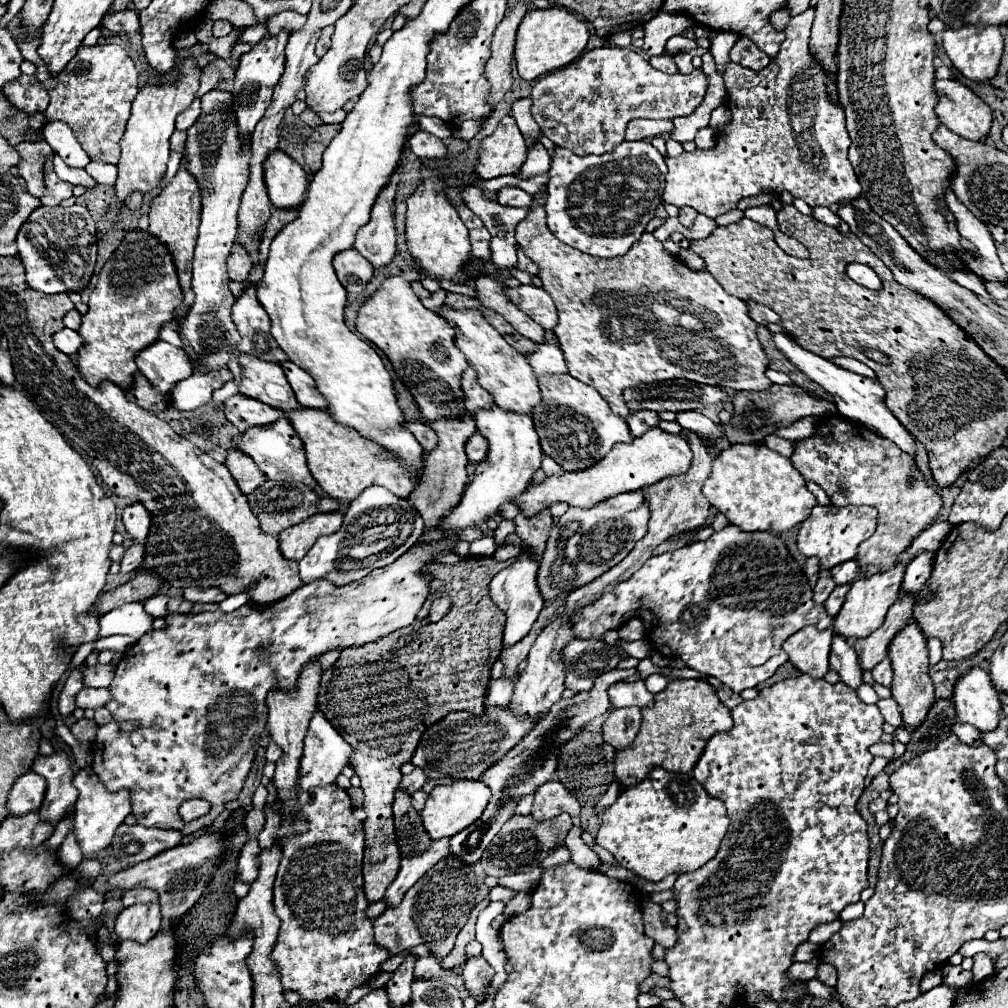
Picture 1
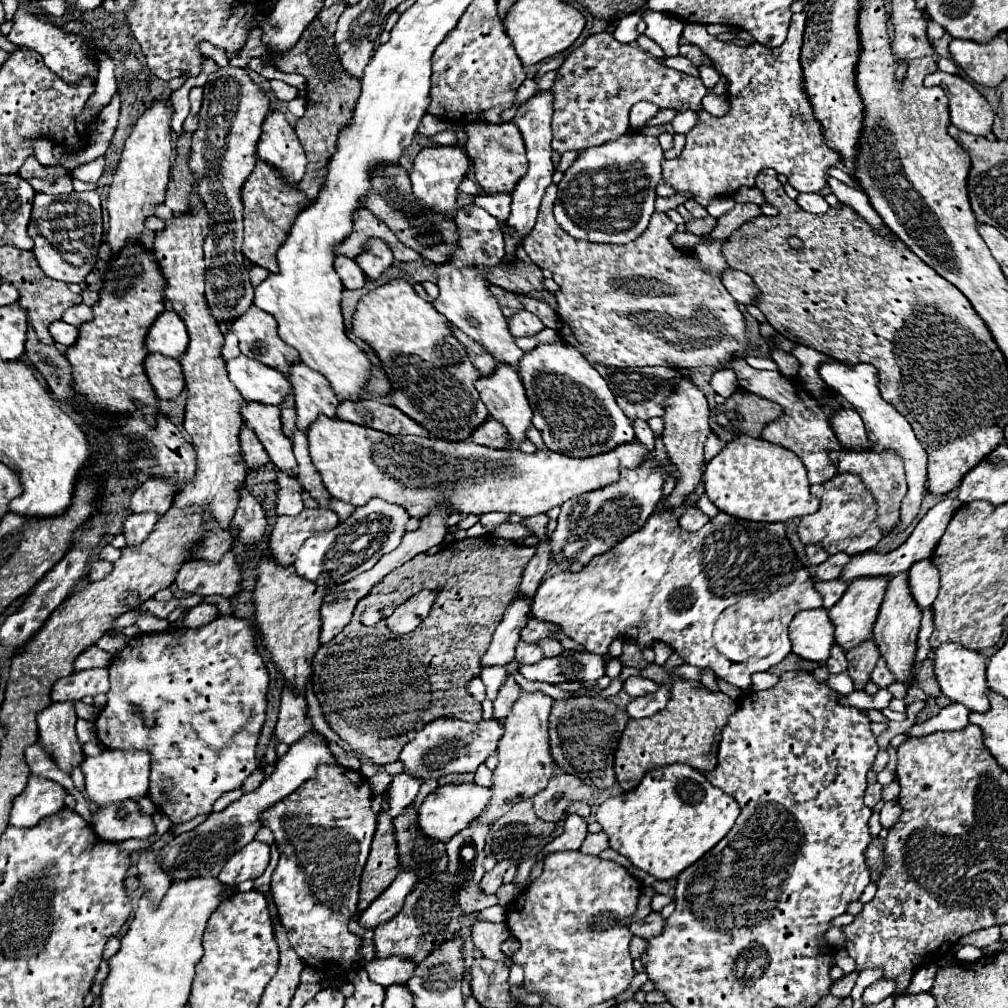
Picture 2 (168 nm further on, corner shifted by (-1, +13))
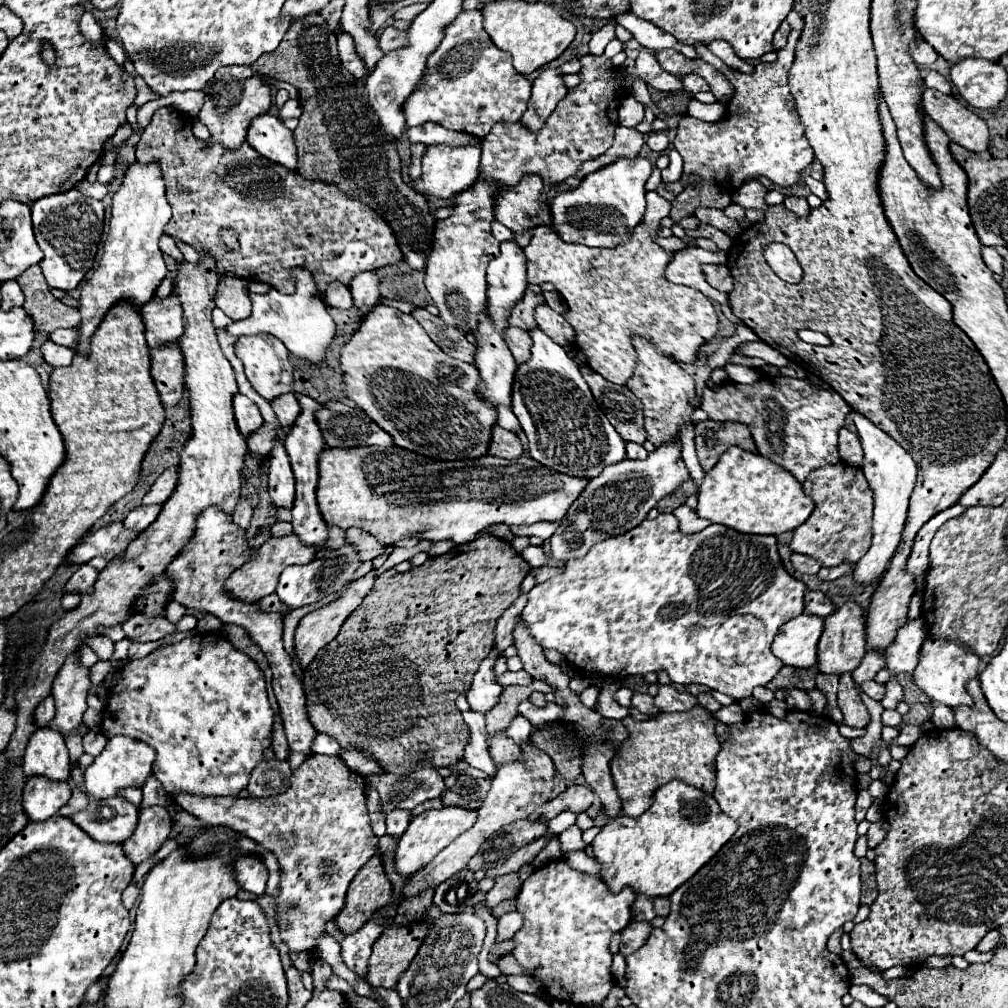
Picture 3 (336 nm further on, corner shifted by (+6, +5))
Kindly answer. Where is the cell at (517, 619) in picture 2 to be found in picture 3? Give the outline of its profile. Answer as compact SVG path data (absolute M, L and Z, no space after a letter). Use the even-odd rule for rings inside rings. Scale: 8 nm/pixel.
M496 649L490 651L490 655L482 661L480 669L474 675L472 687L466 693L466 699L470 703L472 711L478 711L482 715L486 715L492 707L498 705L500 695L502 695L502 687L496 683L496 675L494 675L494 663L496 663L498 655Z

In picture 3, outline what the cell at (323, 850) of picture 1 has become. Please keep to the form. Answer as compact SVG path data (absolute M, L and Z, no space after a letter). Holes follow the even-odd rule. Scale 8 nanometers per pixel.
M310 755L292 773L292 785L286 793L266 799L254 797L208 797L196 799L196 795L180 795L176 803L210 825L224 825L236 833L254 839L264 849L272 851L280 863L280 895L276 897L276 919L280 927L282 941L292 951L314 951L316 937L324 933L328 919L336 917L344 905L346 891L354 875L368 863L368 859L378 851L378 837L372 833L366 797L364 797L364 777L350 771L338 755Z

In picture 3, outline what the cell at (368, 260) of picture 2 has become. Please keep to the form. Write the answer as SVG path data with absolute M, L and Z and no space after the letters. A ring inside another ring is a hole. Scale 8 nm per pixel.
M364 271L358 273L352 283L350 283L350 293L354 297L354 309L358 311L358 317L362 319L368 315L380 301L380 291L378 291L378 277L376 271Z

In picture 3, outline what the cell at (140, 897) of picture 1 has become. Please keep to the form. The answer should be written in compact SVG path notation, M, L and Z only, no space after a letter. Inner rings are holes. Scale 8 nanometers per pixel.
M130 883L130 885L126 887L126 891L122 893L124 907L126 907L126 909L132 909L132 907L134 907L134 903L136 903L136 899L138 899L138 895L140 895L140 889L138 889L134 883Z

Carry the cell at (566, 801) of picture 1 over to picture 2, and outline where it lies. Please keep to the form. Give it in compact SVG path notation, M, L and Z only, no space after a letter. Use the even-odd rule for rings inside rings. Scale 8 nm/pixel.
M555 775L551 783L539 795L533 797L533 809L539 819L545 821L559 821L565 807L575 801L589 801L593 797L593 789L581 783L575 775Z

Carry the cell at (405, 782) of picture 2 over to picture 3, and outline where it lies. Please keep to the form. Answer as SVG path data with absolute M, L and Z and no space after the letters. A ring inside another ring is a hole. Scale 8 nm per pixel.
M394 809L388 813L388 817L386 817L386 829L388 829L386 833L388 835L398 839L406 831L406 827L408 827L408 811Z

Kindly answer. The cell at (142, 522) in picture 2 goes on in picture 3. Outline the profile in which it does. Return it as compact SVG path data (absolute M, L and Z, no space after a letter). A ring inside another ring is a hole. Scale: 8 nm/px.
M154 505L154 507L136 507L134 511L128 513L128 517L124 519L124 525L128 529L134 529L134 531L144 531L160 513L162 505Z

